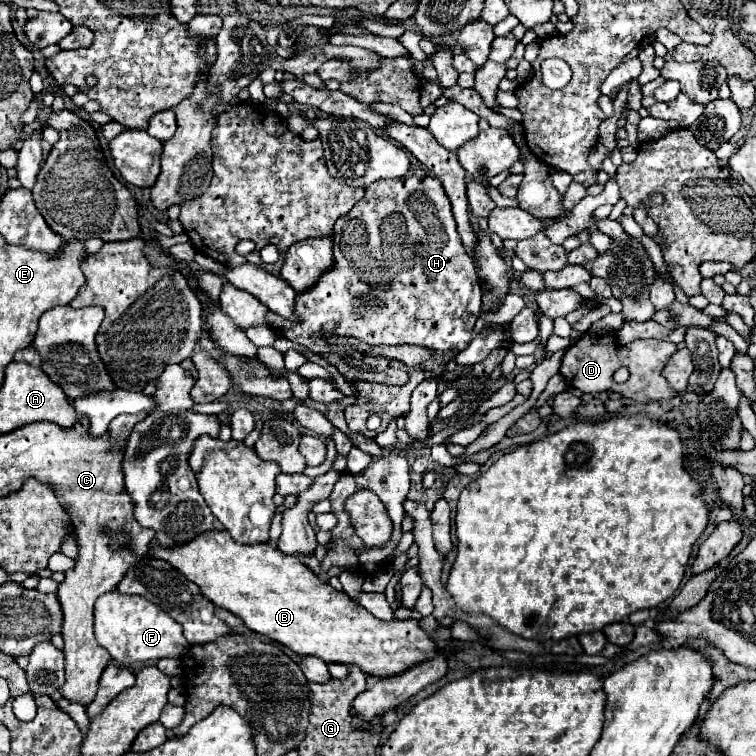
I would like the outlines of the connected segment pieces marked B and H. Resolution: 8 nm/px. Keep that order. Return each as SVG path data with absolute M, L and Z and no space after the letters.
M227 530L203 532L179 548L153 546L147 556L167 560L199 586L215 606L221 606L243 620L243 624L263 634L299 656L317 656L321 660L359 666L369 676L397 676L403 670L431 660L437 650L417 620L383 622L319 580L297 556L285 556L271 544L237 544Z
M415 168L411 170L407 176L403 178L397 178L397 180L377 180L375 184L367 186L365 188L365 196L345 214L341 216L337 222L335 222L335 228L333 228L333 260L335 264L325 272L323 278L317 280L317 284L313 284L311 288L307 288L307 292L299 292L297 298L295 298L295 318L293 320L285 320L283 316L275 316L275 312L267 312L267 324L271 324L271 328L279 328L279 332L283 332L283 336L291 342L297 342L301 346L305 346L309 352L321 356L323 360L329 360L331 354L335 352L341 352L341 354L349 354L353 358L359 358L359 360L367 360L367 364L389 364L387 358L383 356L367 356L365 352L359 352L357 348L343 348L343 346L335 346L335 348L327 348L327 344L319 344L319 342L313 342L309 340L309 336L313 334L337 334L337 336L351 336L351 338L357 338L357 340L363 340L365 344L371 344L371 346L395 346L395 344L413 344L413 346L425 346L425 348L431 348L435 352L439 352L435 356L435 360L431 360L431 364L423 364L423 370L431 372L433 376L441 376L445 372L443 364L447 364L447 360L451 356L455 356L457 352L461 352L463 348L467 348L467 344L473 340L473 326L481 314L481 290L479 290L479 280L477 280L477 270L475 270L475 260L471 258L471 262L467 260L457 260L457 254L459 254L459 248L461 248L461 256L463 256L463 244L459 240L459 232L457 232L457 224L455 224L455 218L453 218L453 212L451 212L451 202L443 190L443 184L429 176L425 170L421 168Z

